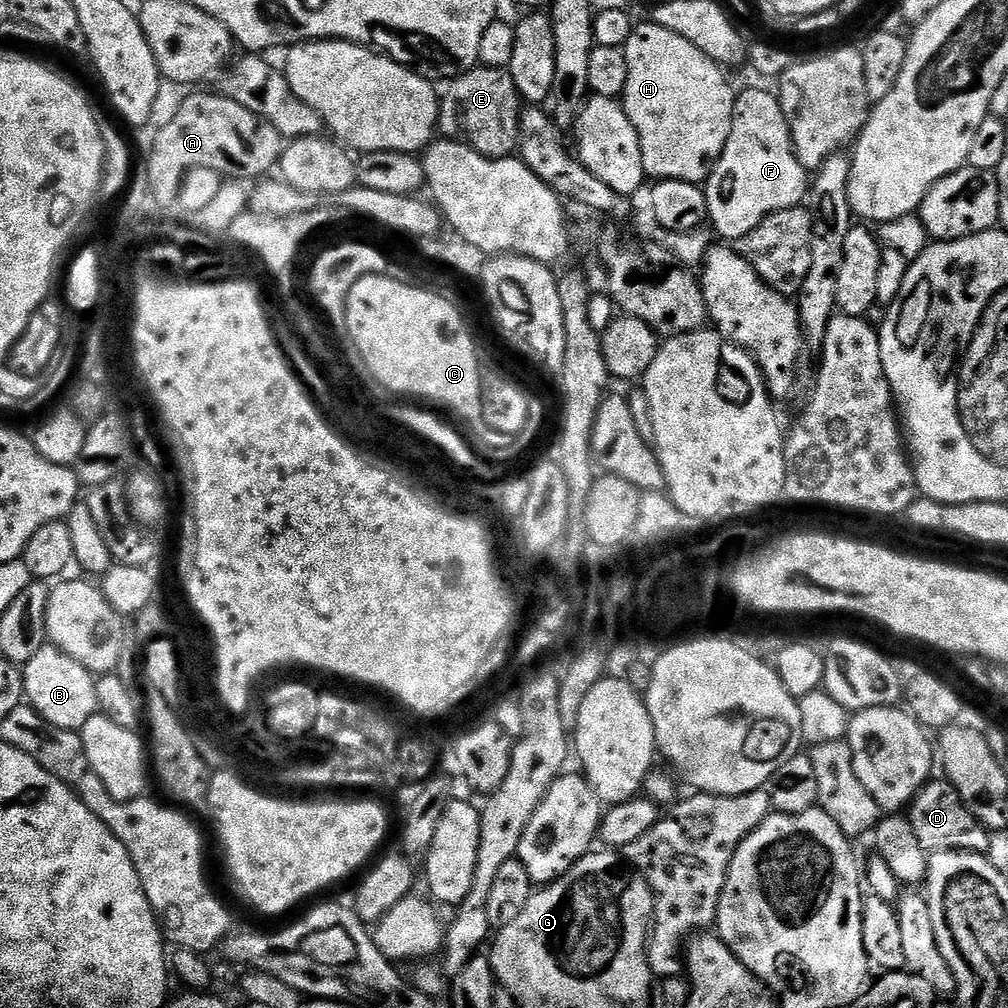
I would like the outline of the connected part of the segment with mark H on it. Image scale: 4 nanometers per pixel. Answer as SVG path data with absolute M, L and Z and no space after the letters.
M651 22L637 23L623 49L628 73L622 103L634 130L638 130L645 177L653 181L681 180L703 185L726 146L726 138L730 138L737 89L732 89L731 82L724 77L725 69L721 65L702 54L694 42L686 42L682 34L666 30L666 26Z

